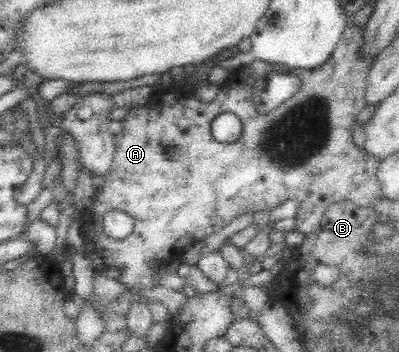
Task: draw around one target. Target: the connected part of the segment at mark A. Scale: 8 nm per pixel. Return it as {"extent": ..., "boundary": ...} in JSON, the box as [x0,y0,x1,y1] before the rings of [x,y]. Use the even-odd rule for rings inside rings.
{"extent":[78,23,383,293],"boundary":[[[349,23],[330,58],[322,66],[288,71],[300,78],[301,87],[266,114],[259,114],[254,107],[252,88],[258,78],[270,72],[282,73],[286,69],[281,64],[258,59],[251,59],[248,66],[230,73],[212,102],[188,98],[184,104],[174,103],[174,106],[166,107],[164,114],[156,114],[154,110],[152,114],[146,114],[146,106],[132,107],[121,120],[121,132],[114,135],[112,167],[105,175],[102,192],[98,197],[94,196],[88,209],[78,214],[85,239],[84,254],[92,260],[94,276],[112,278],[128,290],[140,293],[140,290],[156,284],[154,276],[158,269],[160,272],[180,258],[193,243],[224,228],[236,216],[270,212],[284,200],[294,200],[299,204],[295,230],[308,235],[319,226],[320,218],[332,204],[350,200],[358,207],[375,207],[380,203],[383,195],[376,177],[379,162],[373,156],[366,158],[362,148],[358,148],[351,139],[352,125],[366,105],[367,76],[374,62],[373,56],[361,50],[363,27]],[[223,112],[232,112],[242,121],[240,138],[234,142],[218,142],[211,133],[214,117]],[[170,147],[174,149],[174,156],[167,158]],[[111,211],[123,211],[133,218],[133,232],[128,238],[115,240],[106,235],[102,222]]]}

